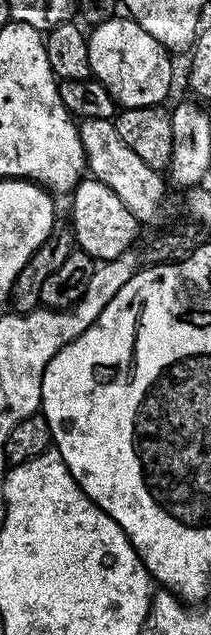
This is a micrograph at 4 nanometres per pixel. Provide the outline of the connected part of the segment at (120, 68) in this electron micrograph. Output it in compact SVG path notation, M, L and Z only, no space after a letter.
M113 17L87 32L91 78L102 84L121 108L154 107L163 104L172 87L169 52L131 17Z

